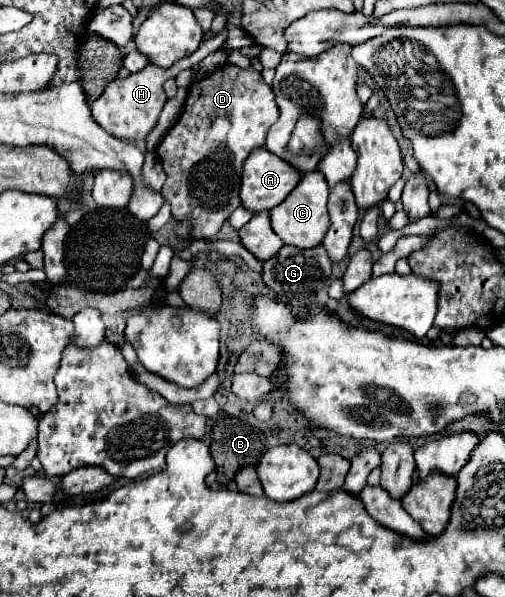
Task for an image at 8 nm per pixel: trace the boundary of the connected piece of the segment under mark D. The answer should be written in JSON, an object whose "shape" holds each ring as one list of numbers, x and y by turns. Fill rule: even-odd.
{"shape":[[224,64,214,74,190,86,182,116,158,144,156,152,168,174,162,194,168,198,176,220,186,216,194,218,194,238,204,240,214,236,242,204,238,194,244,160,252,148,264,146,266,132,278,116,274,92,256,70],[228,140,236,140,236,144]]}

